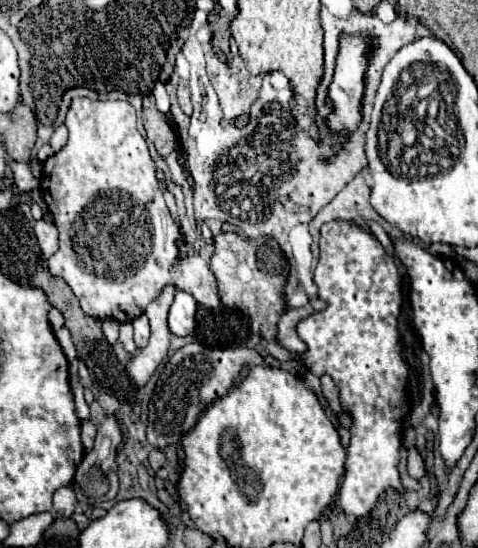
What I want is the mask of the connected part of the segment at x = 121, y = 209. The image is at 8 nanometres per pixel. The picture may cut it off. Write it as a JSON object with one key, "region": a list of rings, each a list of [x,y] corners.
{"region":[[[75,99],[71,103],[71,109],[67,113],[67,121],[65,121],[67,129],[69,129],[69,141],[67,145],[55,153],[53,157],[49,157],[43,165],[43,175],[41,175],[41,193],[43,193],[43,199],[53,215],[53,221],[59,229],[59,251],[55,255],[49,257],[49,271],[51,275],[55,277],[61,277],[69,287],[71,291],[77,295],[79,303],[81,303],[81,309],[95,317],[95,319],[115,319],[115,321],[133,321],[139,313],[143,313],[147,309],[147,305],[151,301],[155,301],[161,291],[167,287],[167,285],[173,285],[177,287],[179,291],[185,291],[189,295],[195,297],[195,301],[207,309],[213,309],[213,311],[219,311],[221,307],[221,293],[219,293],[219,283],[217,283],[217,277],[209,265],[209,259],[205,259],[201,253],[195,253],[195,251],[187,251],[185,257],[179,257],[179,247],[181,247],[181,241],[185,239],[181,227],[177,225],[177,221],[173,219],[173,215],[169,213],[167,205],[165,205],[165,199],[161,197],[161,191],[159,191],[159,185],[157,185],[157,179],[155,179],[155,163],[149,155],[149,149],[147,149],[147,143],[145,139],[141,137],[141,133],[137,131],[137,117],[135,117],[135,109],[127,103],[127,101],[89,101],[89,99]]]}

